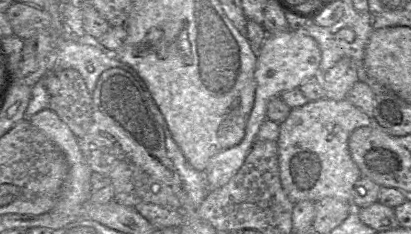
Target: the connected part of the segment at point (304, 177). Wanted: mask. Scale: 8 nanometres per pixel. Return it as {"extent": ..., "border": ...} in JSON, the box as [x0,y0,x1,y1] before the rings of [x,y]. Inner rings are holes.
{"extent":[277,98,376,204],"border":[[[324,98],[317,101],[309,101],[303,106],[292,109],[288,118],[279,125],[279,137],[277,140],[280,180],[288,198],[294,204],[303,200],[317,202],[326,197],[352,202],[353,187],[362,176],[350,155],[348,140],[355,129],[370,125],[376,125],[374,119],[347,99],[333,100]]]}

